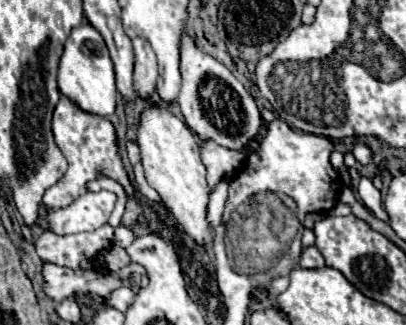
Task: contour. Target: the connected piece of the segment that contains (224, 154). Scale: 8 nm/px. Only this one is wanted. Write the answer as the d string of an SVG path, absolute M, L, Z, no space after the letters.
M206 144L206 148L202 150L202 162L208 170L208 184L210 188L222 178L224 172L232 174L238 164L244 162L244 158L248 156L250 146L246 144L246 148L240 150L232 150L232 148L218 148L218 144Z

